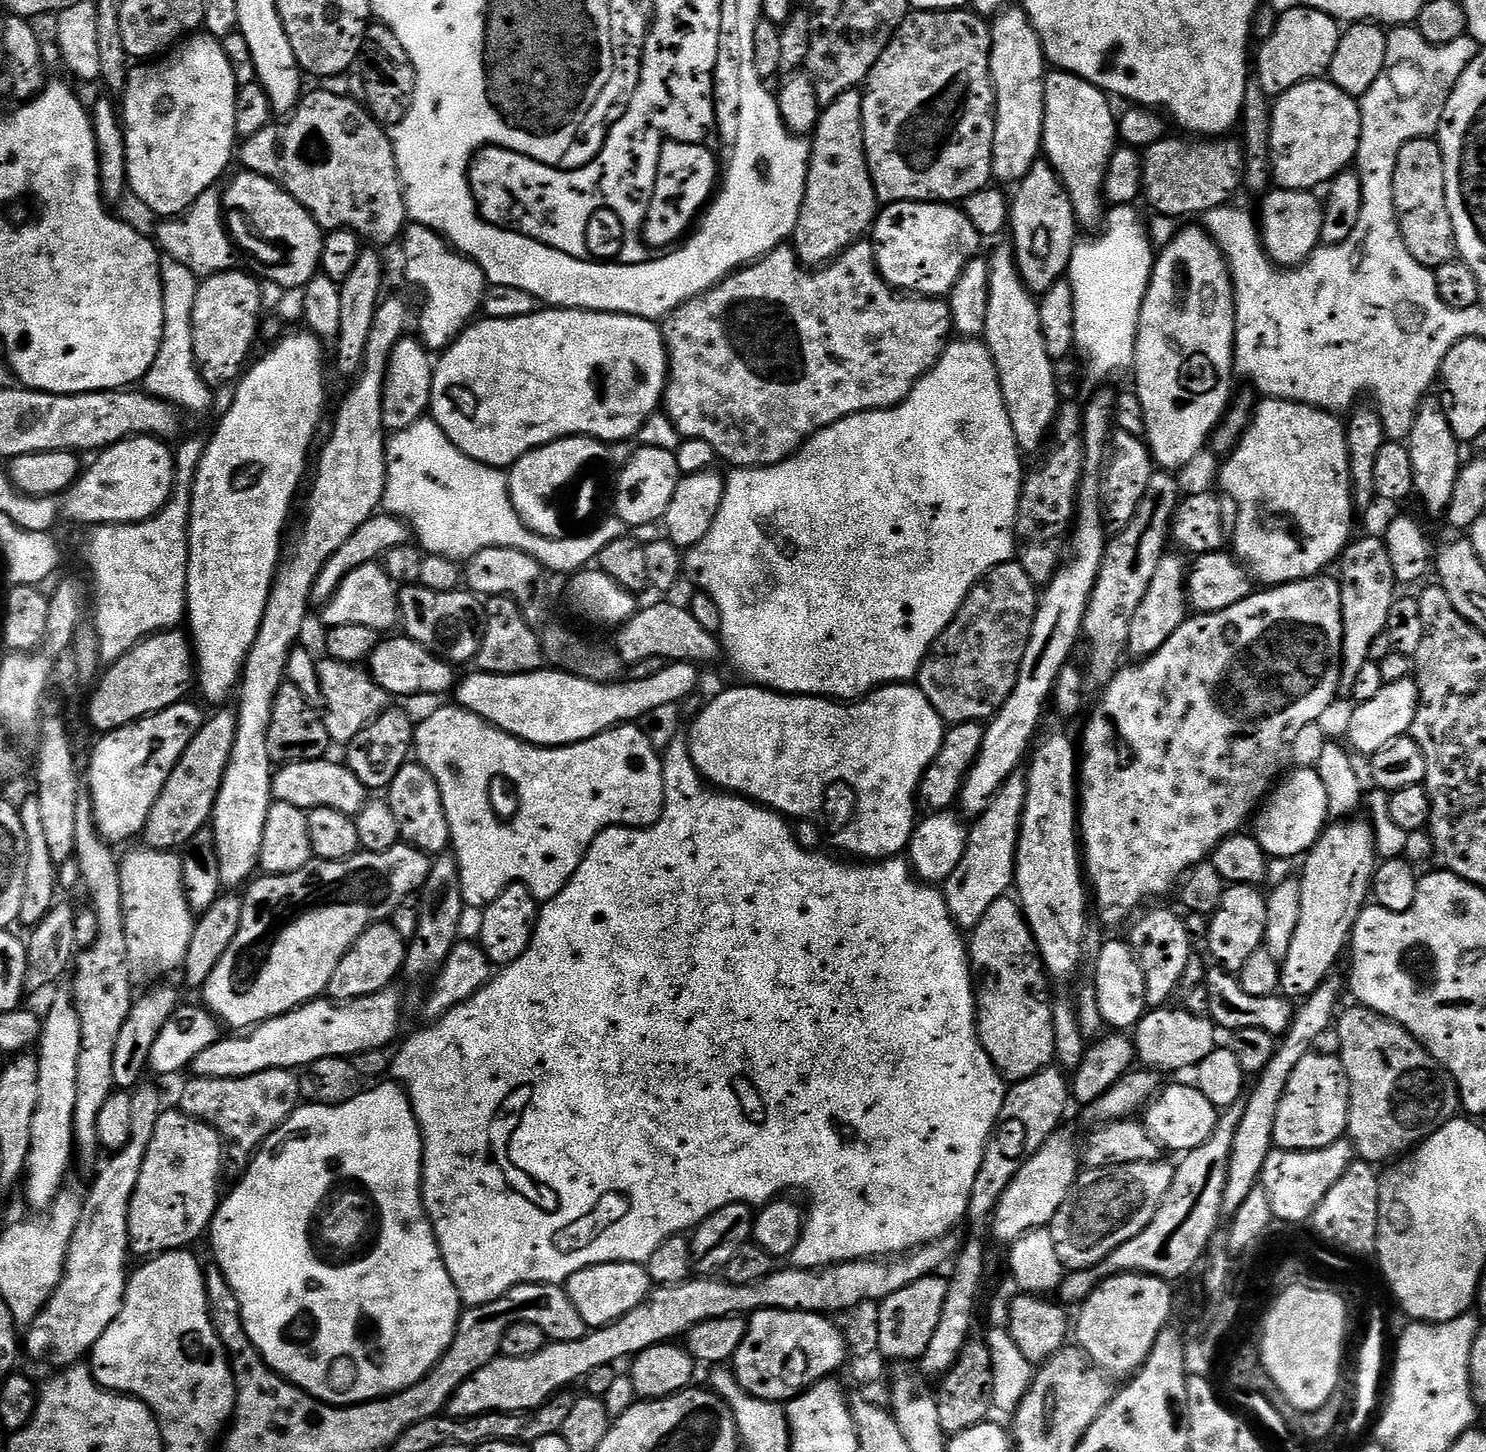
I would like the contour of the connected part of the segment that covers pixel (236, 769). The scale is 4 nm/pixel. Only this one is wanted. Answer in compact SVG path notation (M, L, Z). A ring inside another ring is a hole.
M392 296L381 299L380 305L376 307L374 314L374 322L370 325L370 339L366 342L366 354L364 355L364 367L360 369L355 377L352 389L348 392L348 397L340 404L340 409L336 412L336 425L332 428L332 433L328 436L328 441L324 444L324 449L320 452L320 461L316 464L316 477L312 480L312 489L308 492L308 505L304 508L304 525L300 528L300 533L292 540L292 545L287 545L286 551L283 553L280 561L280 566L276 570L276 578L272 582L270 590L270 598L266 602L266 610L262 618L262 626L258 630L258 638L254 638L254 646L250 650L250 654L244 663L244 671L242 679L238 685L238 697L240 696L240 708L235 709L236 721L238 722L238 730L234 736L234 750L230 750L230 762L226 766L226 774L222 778L222 786L220 793L216 799L216 805L212 811L210 827L214 838L216 839L216 849L218 850L218 862L220 870L220 883L225 889L236 890L236 887L247 885L253 879L254 873L260 867L260 851L262 850L262 830L266 830L266 814L270 810L273 802L272 795L272 778L274 775L274 765L270 758L270 746L268 745L268 731L270 730L270 714L274 714L274 698L278 694L278 690L286 682L286 673L288 671L288 659L293 648L297 647L300 636L300 631L304 628L304 619L308 616L308 608L312 604L312 591L314 590L314 582L318 578L318 574L322 574L322 566L326 566L326 562L330 562L330 558L338 550L338 546L342 546L342 542L346 542L346 538L350 538L350 534L354 534L354 530L358 530L358 526L362 526L362 522L366 522L371 516L377 515L378 509L384 503L384 487L388 481L388 458L386 455L386 429L382 422L382 390L383 383L386 382L387 363L390 362L391 351L394 350L400 339L406 336L408 328L408 304L404 300L399 300L398 297Z

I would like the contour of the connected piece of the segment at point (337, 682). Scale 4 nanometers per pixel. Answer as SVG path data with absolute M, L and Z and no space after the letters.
M331 658L318 663L318 682L322 686L322 715L332 744L346 746L367 724L374 722L390 706L390 697L373 678L371 671L354 664L343 664Z

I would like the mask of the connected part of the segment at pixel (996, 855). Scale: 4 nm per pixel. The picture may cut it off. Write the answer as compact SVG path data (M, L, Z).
M1020 770L1012 772L1010 778L1006 778L1006 782L994 794L994 798L986 806L986 810L975 817L974 823L968 829L966 854L962 854L962 862L958 862L958 870L954 870L954 874L950 874L950 878L942 885L950 914L956 925L962 930L976 928L978 922L982 922L982 914L986 914L987 908L993 902L998 902L998 898L1009 895L1010 889L1013 887L1016 879L1016 847L1020 841L1020 823L1024 817L1027 797L1027 775Z

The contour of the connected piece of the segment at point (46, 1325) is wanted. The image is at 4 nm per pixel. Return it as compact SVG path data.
M144 1082L139 1085L131 1093L132 1101L130 1102L130 1142L126 1142L126 1146L122 1146L116 1152L111 1153L107 1158L108 1161L104 1165L101 1163L100 1177L92 1184L92 1189L88 1192L88 1197L85 1195L82 1200L82 1207L80 1210L80 1217L78 1218L78 1226L74 1232L74 1238L70 1240L70 1246L68 1247L68 1254L66 1256L66 1262L64 1263L64 1276L60 1280L60 1284L57 1288L52 1291L52 1297L44 1303L44 1307L40 1309L40 1313L35 1316L32 1323L27 1325L26 1332L28 1332L28 1337L23 1337L22 1348L28 1351L28 1356L32 1360L45 1360L50 1367L56 1368L52 1370L63 1370L65 1368L71 1368L73 1366L79 1365L80 1360L91 1353L93 1346L98 1342L98 1338L102 1338L102 1334L106 1334L106 1330L110 1326L110 1322L114 1322L114 1318L118 1318L118 1314L121 1313L122 1306L125 1302L125 1290L127 1288L127 1277L128 1269L126 1266L128 1260L130 1261L130 1198L134 1198L134 1186L138 1186L138 1174L142 1174L142 1162L146 1162L146 1150L150 1146L150 1138L154 1138L154 1130L158 1127L158 1118L166 1110L166 1104L164 1100L160 1097L160 1092L155 1088L154 1085L148 1084L149 1082Z

